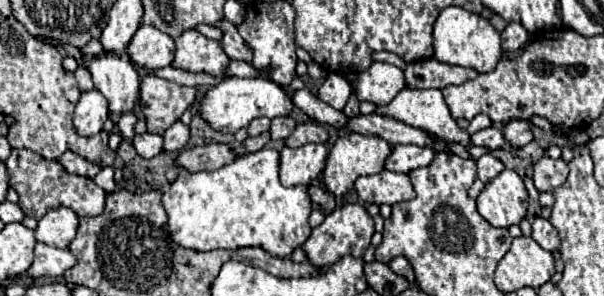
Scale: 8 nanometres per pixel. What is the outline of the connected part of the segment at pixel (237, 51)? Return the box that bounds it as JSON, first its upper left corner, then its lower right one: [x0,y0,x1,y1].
[218,20,250,64]

